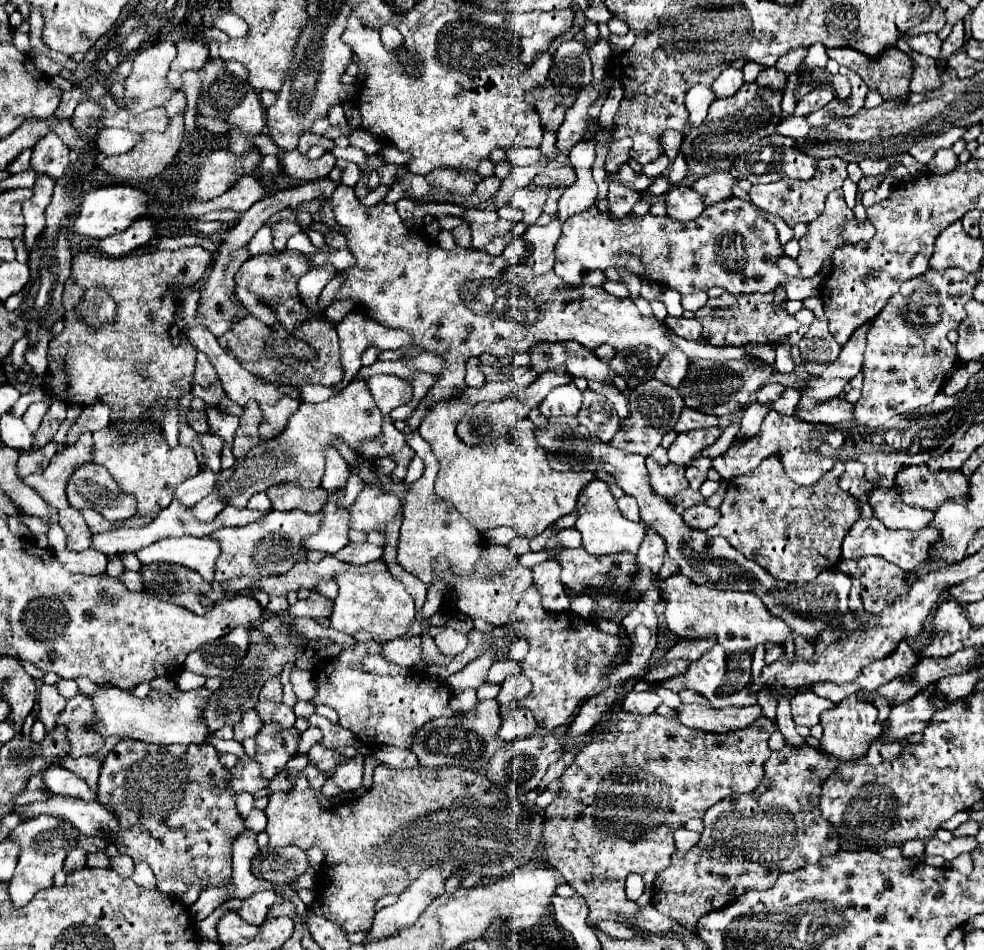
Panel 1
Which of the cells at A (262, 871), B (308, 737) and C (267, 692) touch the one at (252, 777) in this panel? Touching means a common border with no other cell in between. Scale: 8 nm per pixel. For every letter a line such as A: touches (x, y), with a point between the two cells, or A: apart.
A: apart
B: apart
C: apart

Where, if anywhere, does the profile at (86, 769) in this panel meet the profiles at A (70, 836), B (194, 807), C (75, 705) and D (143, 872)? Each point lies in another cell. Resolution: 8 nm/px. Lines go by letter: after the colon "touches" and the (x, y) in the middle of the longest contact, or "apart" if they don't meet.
A: apart
B: touches (99, 776)
C: touches (81, 756)
D: apart

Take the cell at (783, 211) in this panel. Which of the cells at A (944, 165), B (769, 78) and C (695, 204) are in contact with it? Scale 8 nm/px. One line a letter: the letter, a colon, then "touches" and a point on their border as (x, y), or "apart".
A: apart
B: apart
C: apart

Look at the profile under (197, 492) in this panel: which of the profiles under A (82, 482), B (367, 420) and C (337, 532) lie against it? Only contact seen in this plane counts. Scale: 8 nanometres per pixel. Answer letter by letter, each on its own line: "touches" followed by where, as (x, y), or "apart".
A: apart
B: touches (208, 493)
C: apart

